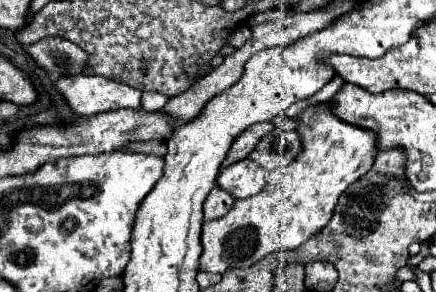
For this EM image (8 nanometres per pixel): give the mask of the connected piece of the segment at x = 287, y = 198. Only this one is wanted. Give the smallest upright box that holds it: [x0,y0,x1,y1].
[200,102,378,272]

